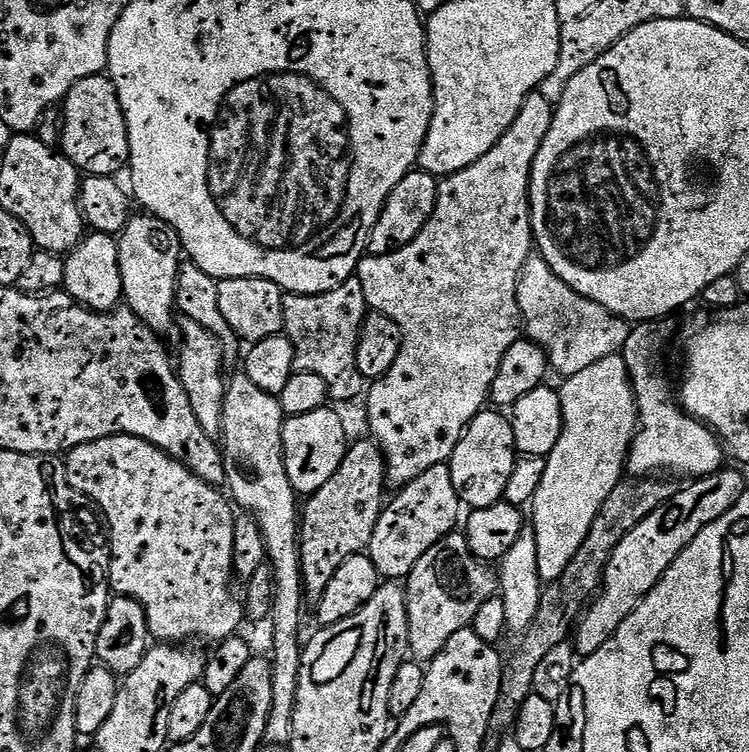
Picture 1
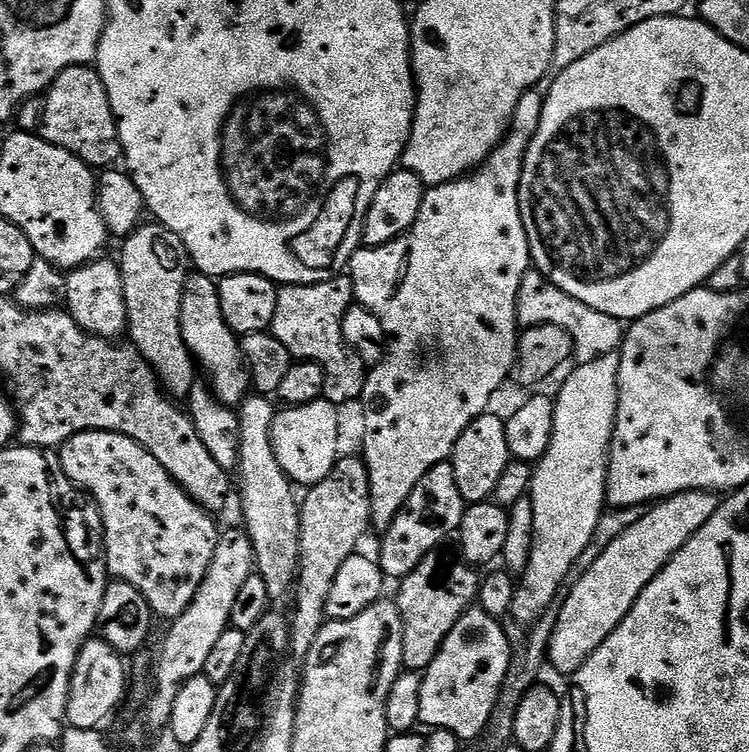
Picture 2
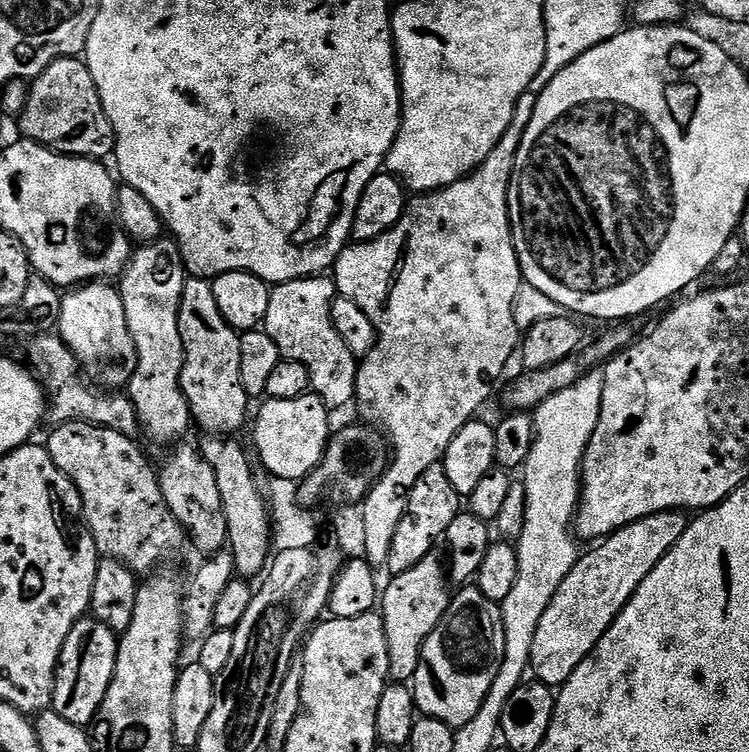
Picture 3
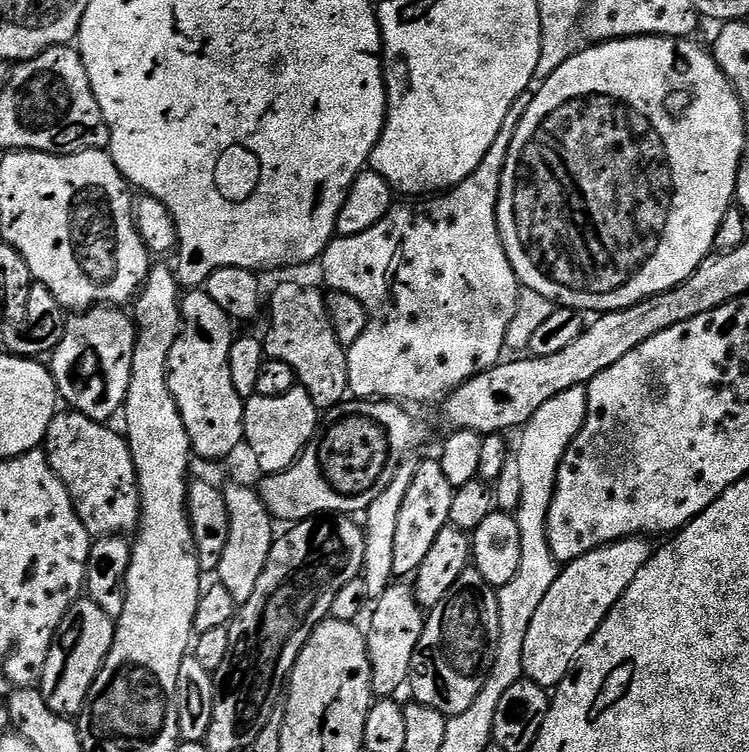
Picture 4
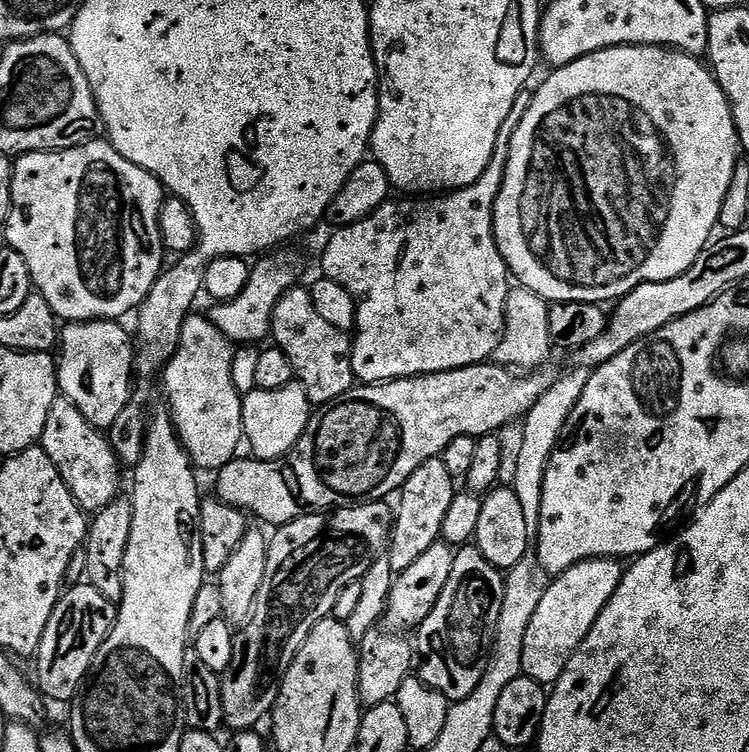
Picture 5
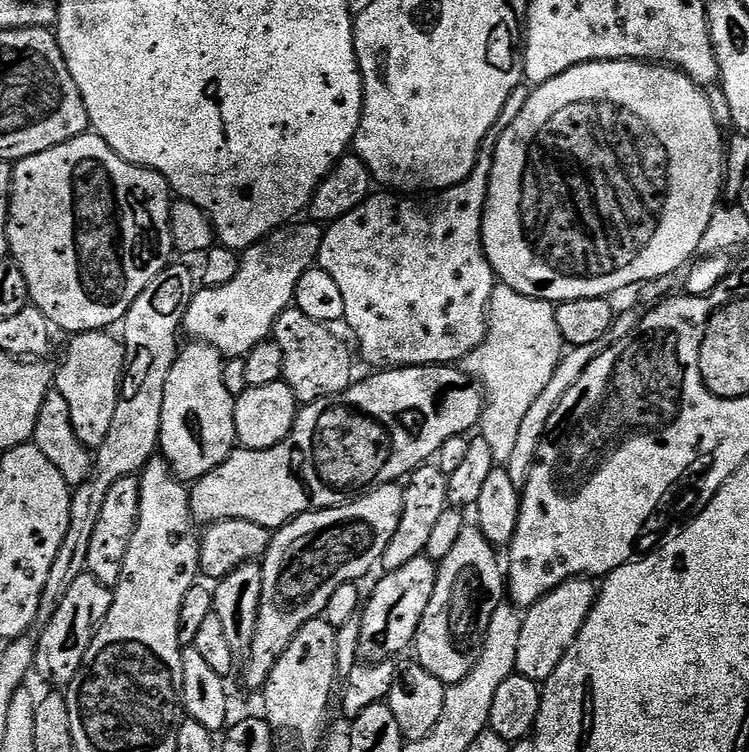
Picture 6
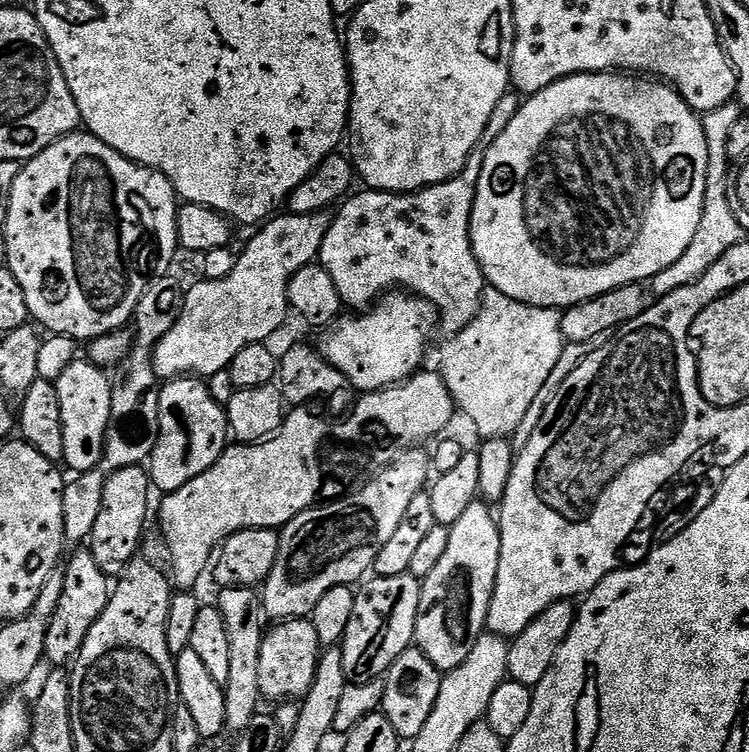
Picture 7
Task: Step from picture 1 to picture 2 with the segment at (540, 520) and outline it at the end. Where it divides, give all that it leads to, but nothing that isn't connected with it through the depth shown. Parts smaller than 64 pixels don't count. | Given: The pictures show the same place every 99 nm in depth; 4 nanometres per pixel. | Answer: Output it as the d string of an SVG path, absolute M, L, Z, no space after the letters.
M620 353L602 354L602 358L576 364L573 369L560 393L555 393L550 446L532 474L534 542L530 562L519 577L510 613L511 619L523 626L535 624L547 608L557 603L565 587L564 579L572 576L572 567L582 550L590 546L590 538L594 538L594 530L606 511L604 490L608 477L608 447L612 445L618 406L616 375L620 369Z

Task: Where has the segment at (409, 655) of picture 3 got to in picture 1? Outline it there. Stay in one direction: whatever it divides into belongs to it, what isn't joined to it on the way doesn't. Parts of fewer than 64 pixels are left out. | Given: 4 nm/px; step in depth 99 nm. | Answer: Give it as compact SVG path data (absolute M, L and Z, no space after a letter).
M463 531L451 532L446 538L434 542L422 558L418 558L418 566L406 578L406 595L408 597L408 651L411 659L417 662L430 662L458 634L458 630L469 627L472 620L482 610L482 602L486 602L498 592L498 572L487 560L478 559L470 550L468 537Z

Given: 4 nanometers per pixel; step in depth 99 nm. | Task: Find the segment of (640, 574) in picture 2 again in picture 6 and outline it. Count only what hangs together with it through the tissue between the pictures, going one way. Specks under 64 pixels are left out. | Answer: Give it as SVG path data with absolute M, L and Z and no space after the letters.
M573 578L559 584L552 592L527 609L522 616L522 634L518 637L518 658L515 675L543 682L558 670L558 662L578 638L586 618L596 601L598 588L591 579Z

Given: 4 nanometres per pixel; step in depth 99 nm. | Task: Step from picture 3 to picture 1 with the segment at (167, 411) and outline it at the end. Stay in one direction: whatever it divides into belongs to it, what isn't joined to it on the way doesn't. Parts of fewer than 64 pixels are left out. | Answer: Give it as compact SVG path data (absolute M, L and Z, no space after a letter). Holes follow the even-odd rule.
M136 214L118 237L122 270L123 303L151 332L173 331L178 316L176 283L182 267L182 245L179 234L151 214ZM181 256L181 260L180 260ZM176 316L176 317L175 317ZM172 319L173 324L172 324Z

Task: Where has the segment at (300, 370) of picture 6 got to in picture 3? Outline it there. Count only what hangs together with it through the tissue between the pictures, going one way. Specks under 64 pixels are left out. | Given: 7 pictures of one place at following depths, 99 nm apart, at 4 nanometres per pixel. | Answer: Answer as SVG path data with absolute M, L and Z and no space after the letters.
M324 274L287 280L272 288L270 307L266 309L262 325L262 331L274 338L283 359L302 362L302 366L310 370L311 391L329 410L351 405L356 398L358 358L350 346L338 338L332 321L332 302L337 295L335 279Z

